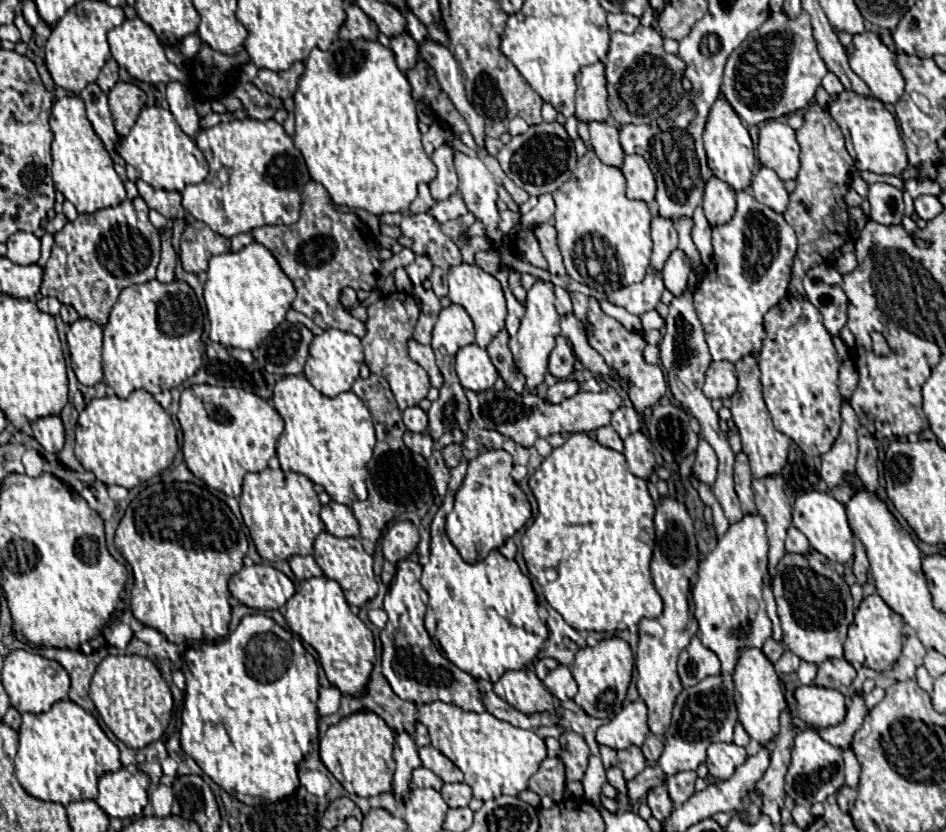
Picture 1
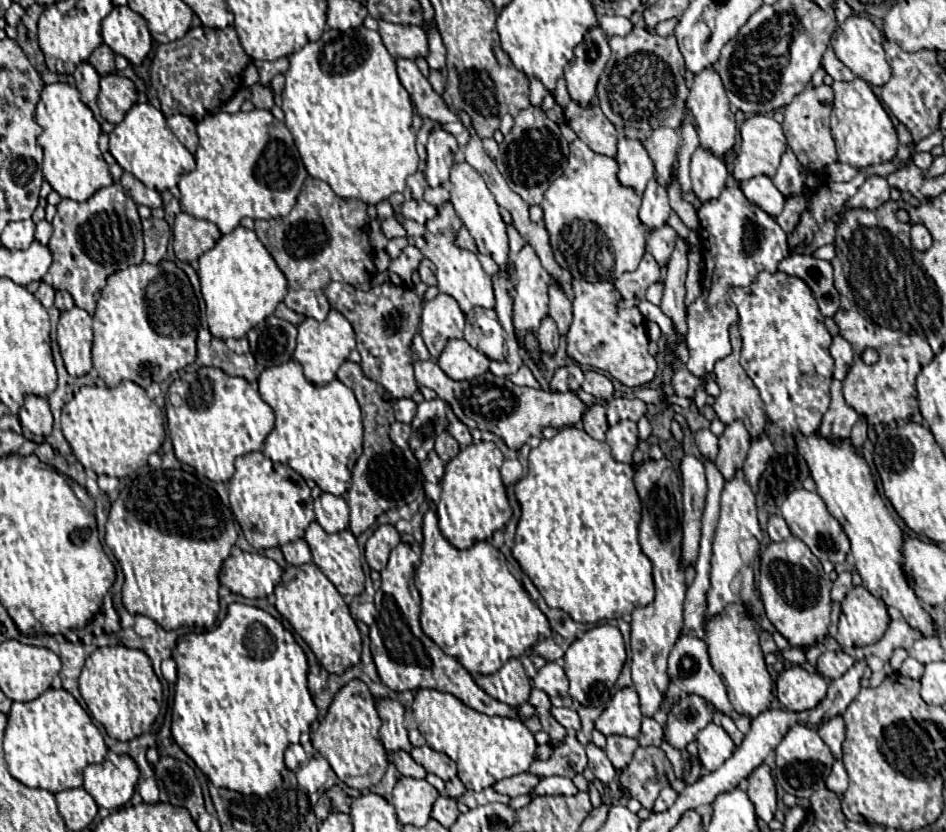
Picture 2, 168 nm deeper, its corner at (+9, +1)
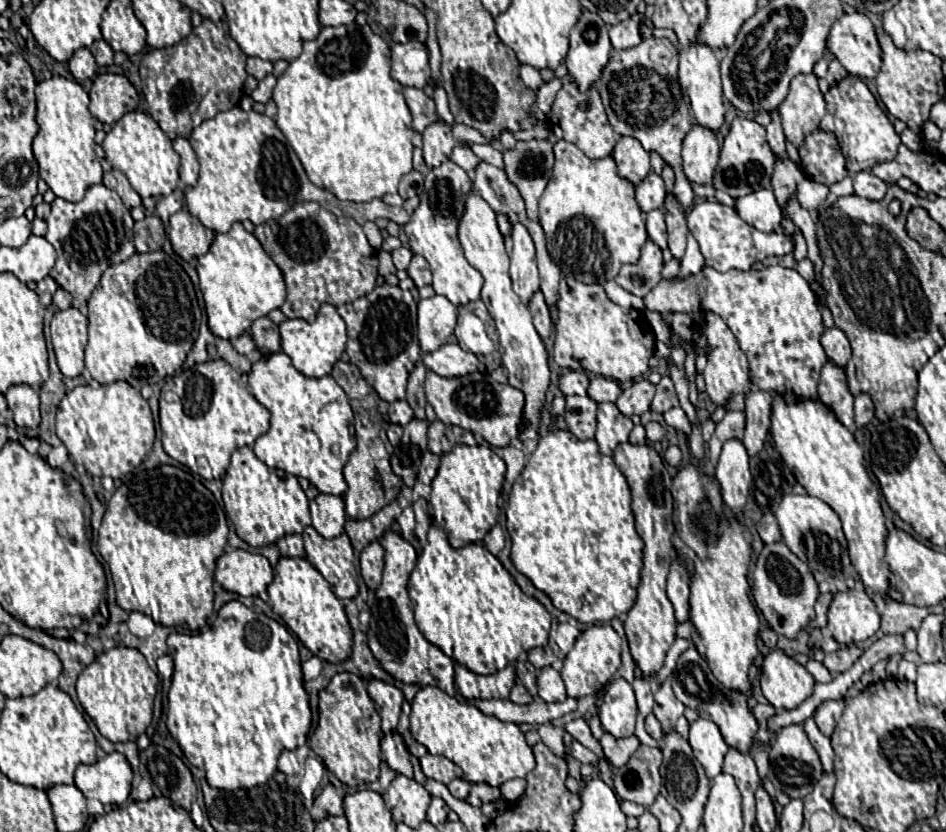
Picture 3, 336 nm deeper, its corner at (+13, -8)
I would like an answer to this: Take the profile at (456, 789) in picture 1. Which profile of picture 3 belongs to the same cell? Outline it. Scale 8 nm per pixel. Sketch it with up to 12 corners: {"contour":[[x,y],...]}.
{"contour":[[455,778],[449,782],[449,792],[465,800],[471,784]]}

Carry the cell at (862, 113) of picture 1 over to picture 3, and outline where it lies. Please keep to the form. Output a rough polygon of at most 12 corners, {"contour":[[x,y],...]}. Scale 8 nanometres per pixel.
{"contour":[[837,84],[847,170],[893,160],[901,144],[867,84]]}

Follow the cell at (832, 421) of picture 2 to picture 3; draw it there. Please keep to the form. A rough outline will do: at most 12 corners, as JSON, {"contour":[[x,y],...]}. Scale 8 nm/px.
{"contour":[[827,360],[817,392],[849,430],[855,396],[845,368]]}

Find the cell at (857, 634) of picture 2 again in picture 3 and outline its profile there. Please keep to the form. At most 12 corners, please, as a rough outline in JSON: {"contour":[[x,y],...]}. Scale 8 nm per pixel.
{"contour":[[863,590],[833,596],[829,632],[839,644],[879,630],[875,602]]}

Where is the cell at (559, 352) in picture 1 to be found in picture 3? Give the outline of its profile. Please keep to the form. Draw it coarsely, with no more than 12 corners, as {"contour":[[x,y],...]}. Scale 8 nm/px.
{"contour":[[541,290],[529,300],[537,332],[551,334],[551,316]]}

